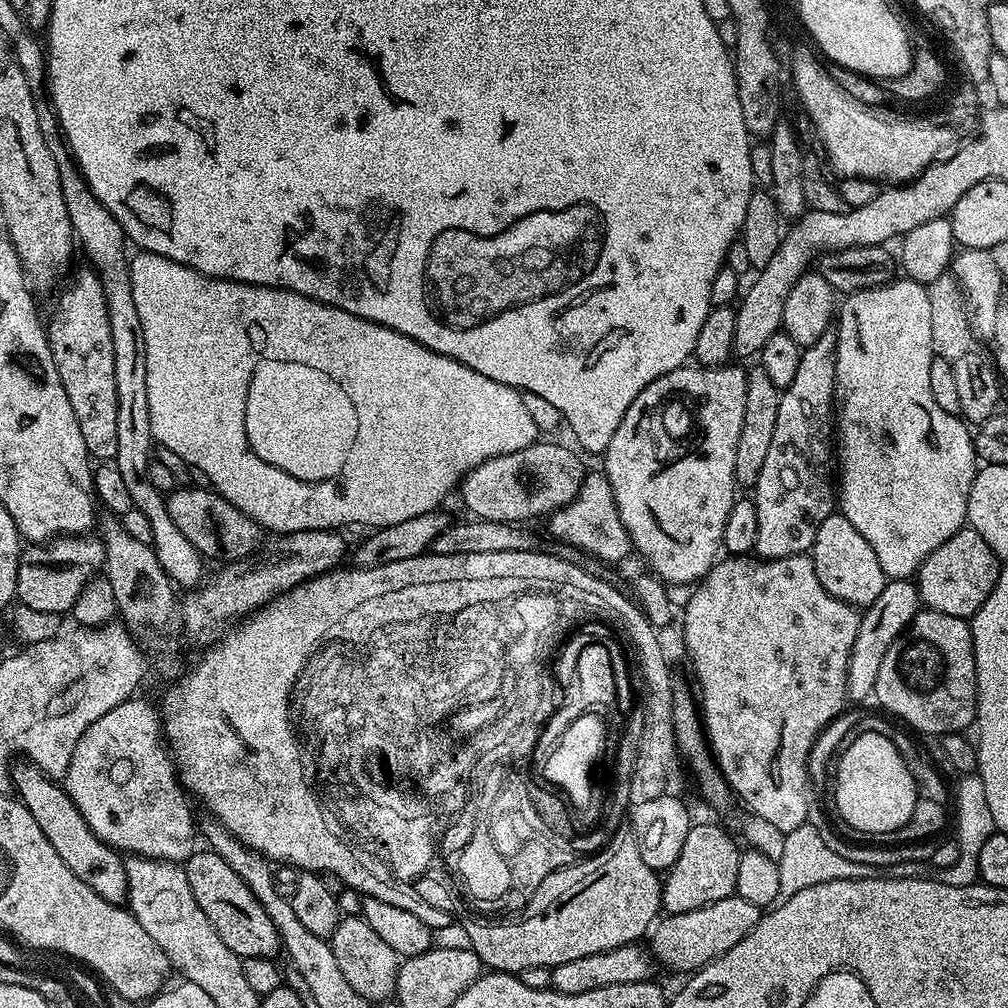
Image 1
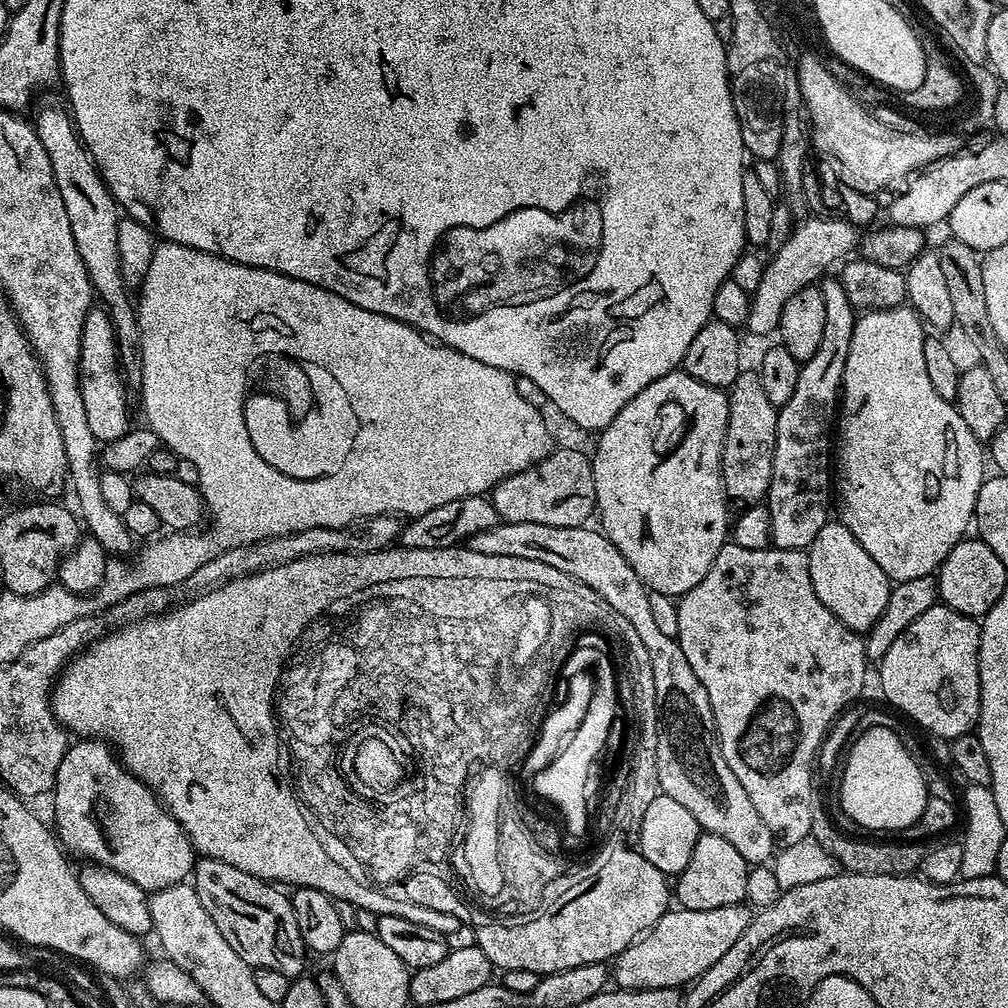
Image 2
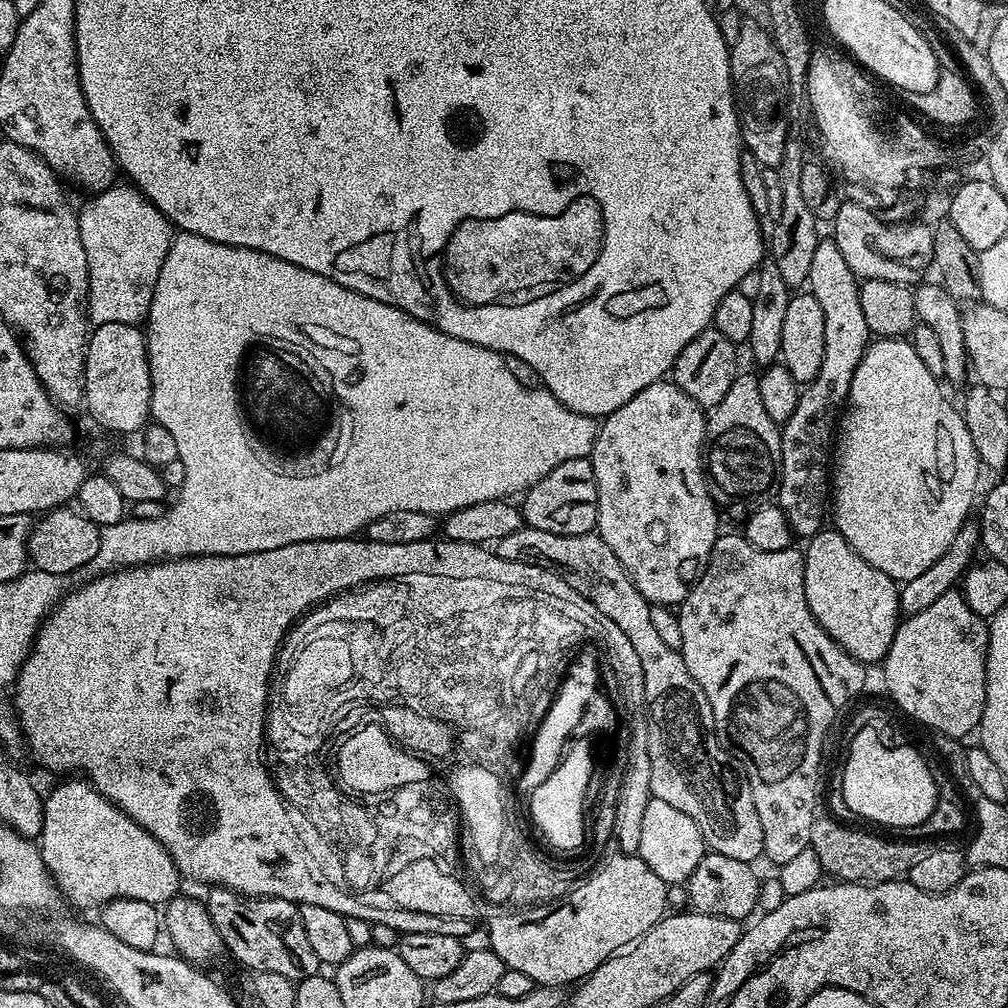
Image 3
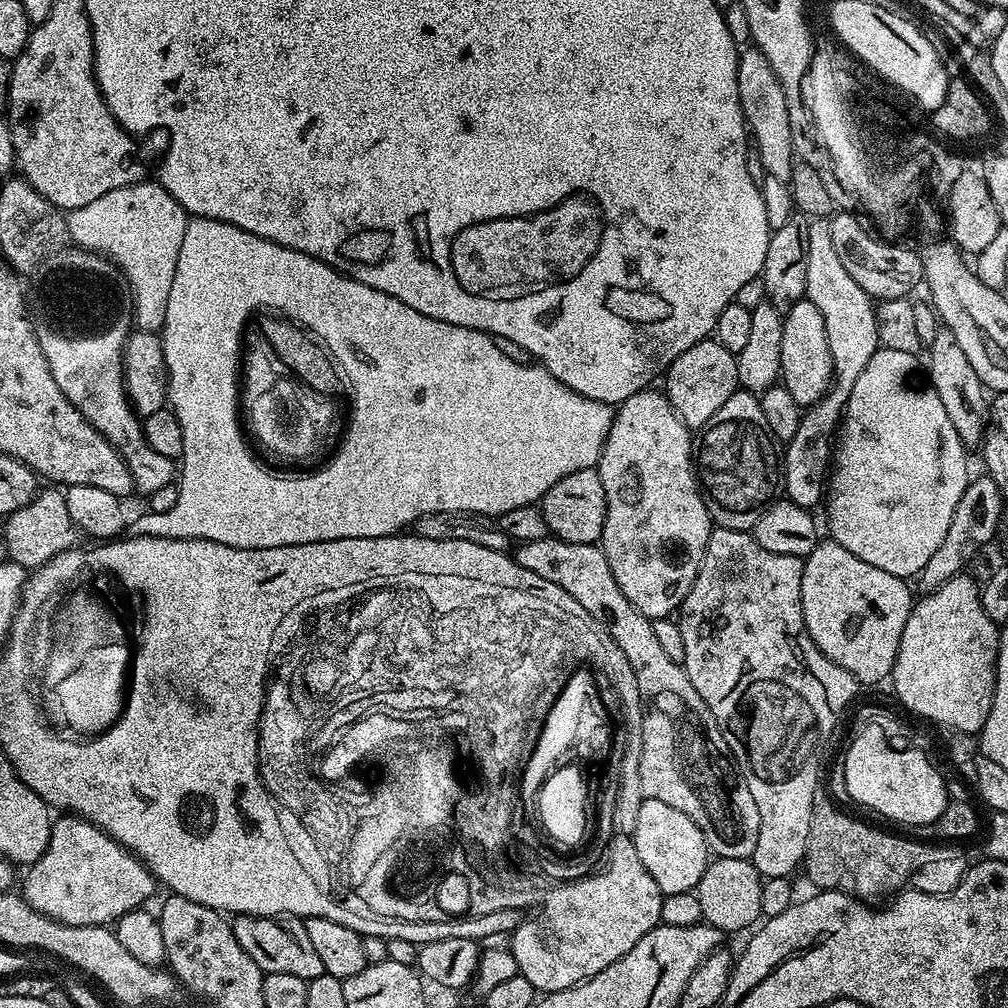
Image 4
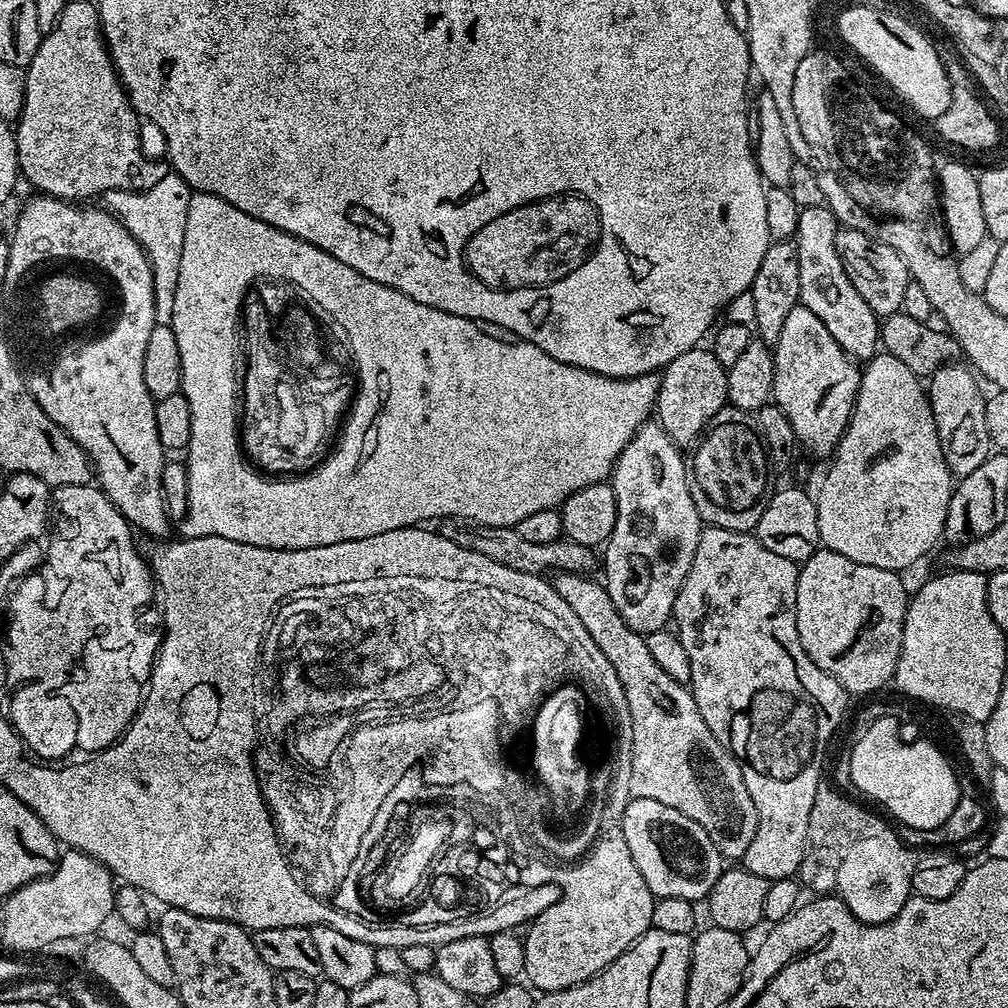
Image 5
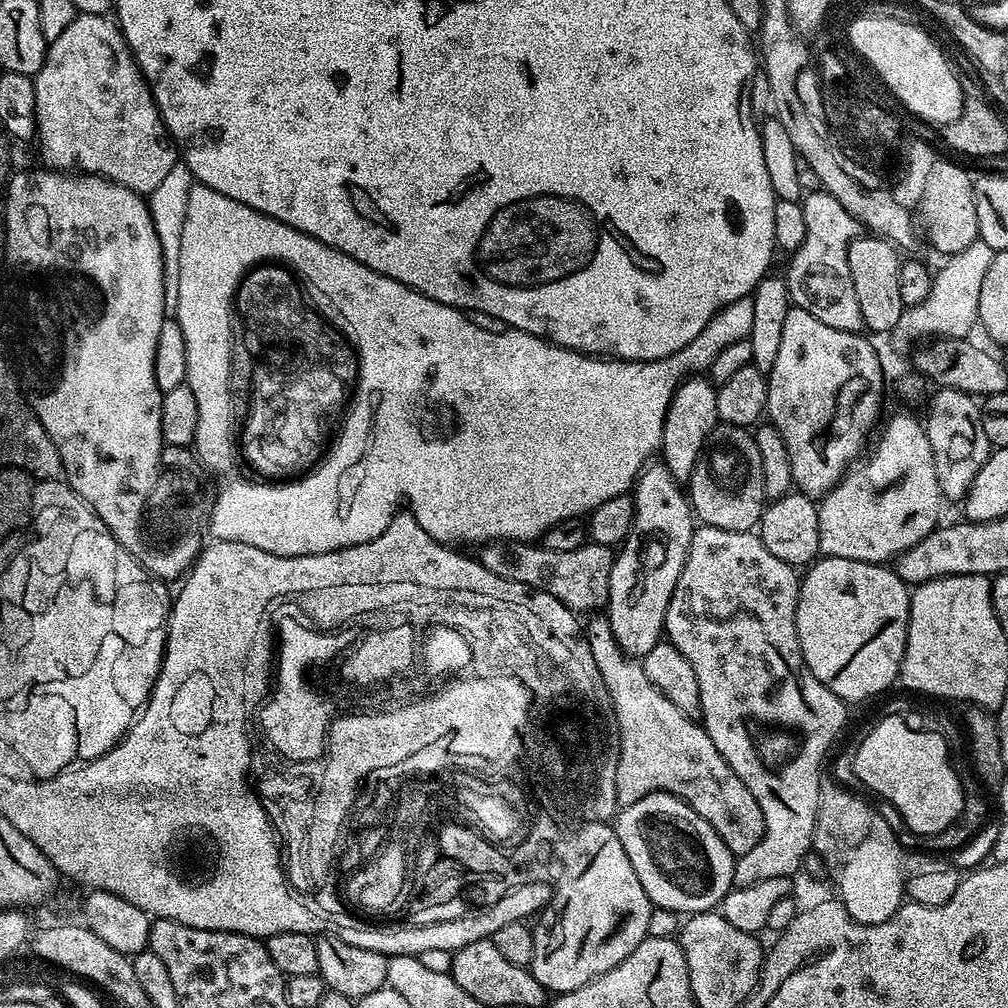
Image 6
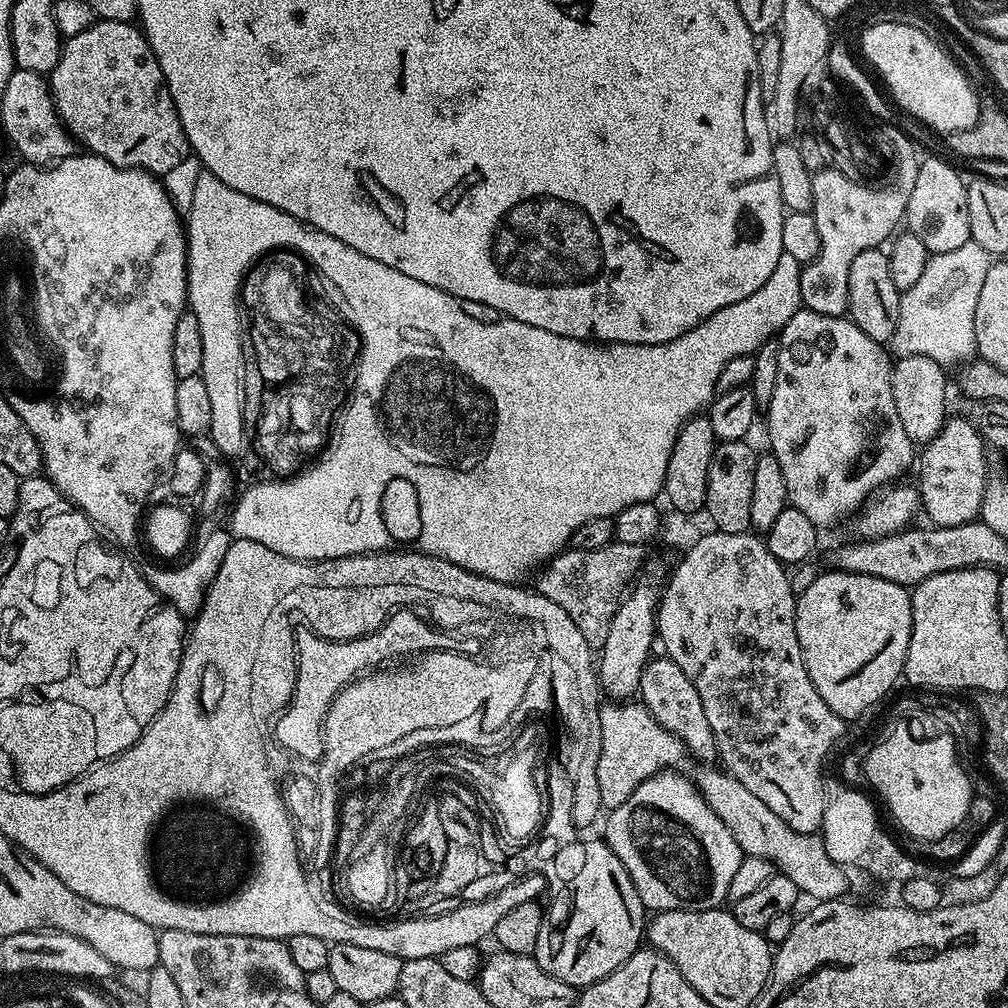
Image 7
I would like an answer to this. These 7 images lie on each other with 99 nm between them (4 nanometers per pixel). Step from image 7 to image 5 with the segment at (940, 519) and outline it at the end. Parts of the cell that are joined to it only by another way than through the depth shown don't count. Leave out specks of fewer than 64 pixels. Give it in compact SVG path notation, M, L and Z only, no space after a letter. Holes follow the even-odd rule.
M953 362L933 372L926 384L928 401L938 426L938 440L942 442L942 454L946 458L946 466L956 478L978 470L993 451L990 434L986 430L986 396L980 393L979 383L981 381L971 367Z

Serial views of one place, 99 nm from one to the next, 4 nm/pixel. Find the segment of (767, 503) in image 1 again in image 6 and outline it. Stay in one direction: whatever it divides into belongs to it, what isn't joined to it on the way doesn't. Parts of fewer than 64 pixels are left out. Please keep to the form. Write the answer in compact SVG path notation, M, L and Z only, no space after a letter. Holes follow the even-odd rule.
M809 192L803 197L806 214L806 242L791 253L786 271L788 299L795 307L814 314L818 322L834 326L834 330L859 333L864 328L862 310L858 310L858 294L854 294L854 278L850 278L848 248L861 235L862 226L829 192Z

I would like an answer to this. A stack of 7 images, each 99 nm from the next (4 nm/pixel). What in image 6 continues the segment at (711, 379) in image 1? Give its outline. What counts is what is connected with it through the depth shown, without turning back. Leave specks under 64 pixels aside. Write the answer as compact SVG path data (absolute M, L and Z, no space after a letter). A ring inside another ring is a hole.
M652 462L645 467L634 485L636 513L632 523L632 533L614 556L606 615L616 638L616 645L633 658L643 658L646 654L650 654L650 650L654 650L656 644L661 643L666 622L666 606L670 606L674 586L678 586L682 566L686 566L694 531L694 513L685 489L683 492L680 488L683 487L672 477L663 463Z

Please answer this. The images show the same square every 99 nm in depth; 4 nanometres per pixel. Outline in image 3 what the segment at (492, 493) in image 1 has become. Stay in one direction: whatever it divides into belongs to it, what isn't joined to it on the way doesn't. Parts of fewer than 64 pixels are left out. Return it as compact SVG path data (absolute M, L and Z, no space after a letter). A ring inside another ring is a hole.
M587 456L570 458L562 466L554 466L546 478L523 493L522 511L527 527L550 530L550 534L586 534L596 527L598 486L594 466Z

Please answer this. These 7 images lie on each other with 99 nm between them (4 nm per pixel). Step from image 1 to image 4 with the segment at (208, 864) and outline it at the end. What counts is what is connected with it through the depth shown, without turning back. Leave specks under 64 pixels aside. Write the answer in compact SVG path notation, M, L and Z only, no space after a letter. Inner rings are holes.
M237 915L231 921L234 930L234 938L238 938L238 946L258 962L262 971L273 972L274 974L295 974L297 978L309 981L324 975L324 967L318 954L314 951L314 946L310 942L310 937L306 935L304 920L298 916L241 916Z

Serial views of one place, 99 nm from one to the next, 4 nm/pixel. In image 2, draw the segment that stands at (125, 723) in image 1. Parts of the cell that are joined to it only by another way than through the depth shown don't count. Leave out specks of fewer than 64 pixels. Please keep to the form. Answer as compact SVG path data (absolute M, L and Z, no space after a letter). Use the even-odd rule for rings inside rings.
M80 738L69 743L62 763L58 765L56 786L50 799L52 812L56 815L56 839L60 841L65 853L73 857L85 856L85 861L114 870L130 878L130 882L149 894L185 883L191 877L198 853L192 847L188 835L165 810L160 797L124 769L123 763L105 741L99 738Z

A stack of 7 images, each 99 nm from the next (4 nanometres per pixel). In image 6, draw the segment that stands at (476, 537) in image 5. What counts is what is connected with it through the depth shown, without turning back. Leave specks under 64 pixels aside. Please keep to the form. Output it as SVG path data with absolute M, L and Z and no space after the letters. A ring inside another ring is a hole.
M490 540L479 545L478 552L480 564L486 566L490 574L498 574L498 578L517 580L527 588L549 592L554 598L558 598L558 602L577 614L595 613L608 603L614 552L607 544L589 542L578 550L550 550L536 542Z

